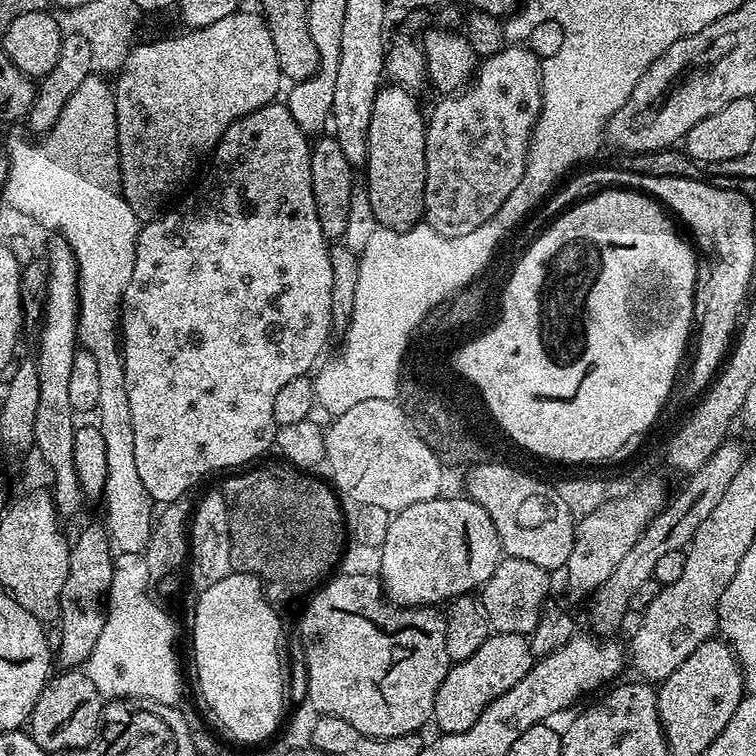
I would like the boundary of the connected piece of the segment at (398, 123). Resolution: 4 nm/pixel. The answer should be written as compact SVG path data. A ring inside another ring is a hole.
M392 84L381 87L374 98L373 116L369 126L369 150L366 174L368 184L366 191L370 204L373 206L374 218L381 228L393 228L398 232L405 232L421 223L424 215L424 187L426 186L426 116L420 113L420 104L404 88Z

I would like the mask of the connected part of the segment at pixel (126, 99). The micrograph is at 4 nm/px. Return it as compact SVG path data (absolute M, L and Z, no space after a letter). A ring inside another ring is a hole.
M241 10L230 14L226 18L218 18L205 28L193 28L185 31L185 36L172 36L169 40L156 40L153 44L137 43L128 53L128 59L123 65L123 71L119 73L120 81L115 81L114 95L116 97L116 141L118 142L118 154L120 155L120 185L124 191L126 202L130 210L141 222L147 222L157 215L165 207L164 199L187 178L192 172L192 167L203 158L204 155L211 153L226 134L229 126L235 120L241 120L246 114L258 110L262 106L273 103L280 92L280 80L282 73L278 54L274 50L274 38L268 29L268 23L264 21L263 15L259 11L247 12Z

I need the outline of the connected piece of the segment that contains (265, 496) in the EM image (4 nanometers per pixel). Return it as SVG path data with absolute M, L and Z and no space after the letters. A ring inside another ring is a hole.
M252 466L239 474L229 475L232 477L222 485L230 518L230 558L235 571L245 572L247 576L260 581L269 602L283 610L287 604L300 599L303 601L309 593L321 587L341 563L346 547L344 512L340 509L341 501L333 485L328 482L323 484L318 477L312 476L316 474L309 474L292 466L256 467L260 466Z

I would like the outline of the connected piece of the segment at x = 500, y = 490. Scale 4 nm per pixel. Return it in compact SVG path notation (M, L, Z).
M497 462L477 463L469 467L467 499L478 502L486 514L490 514L490 522L494 522L494 530L498 530L500 546L505 557L522 558L526 562L534 562L534 566L542 566L545 570L563 569L568 562L568 555L576 537L574 517L566 508L566 503L556 493L555 487L528 472L519 472L508 464Z

